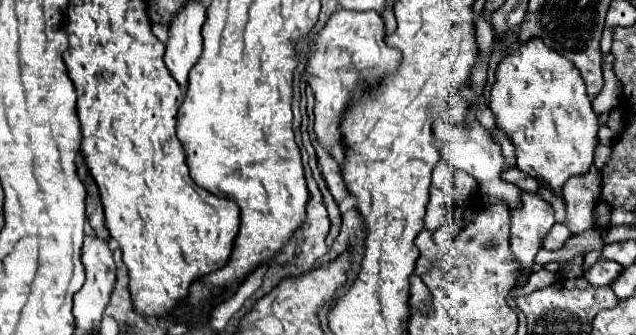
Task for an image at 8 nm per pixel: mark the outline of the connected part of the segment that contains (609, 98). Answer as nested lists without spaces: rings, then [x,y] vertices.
[[[612,54],[604,60],[604,88],[600,90],[598,96],[592,98],[592,106],[596,108],[598,114],[608,112],[610,108],[614,108],[620,102],[620,82],[616,80],[614,72],[612,72]]]

